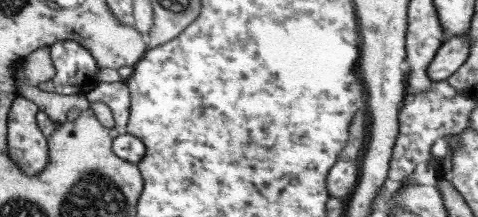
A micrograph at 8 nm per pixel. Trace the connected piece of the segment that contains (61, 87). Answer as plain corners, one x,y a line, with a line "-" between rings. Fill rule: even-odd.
73,43
52,44
49,53
55,74
49,81
37,84
40,90
84,95
99,83
94,78
96,61
82,46

